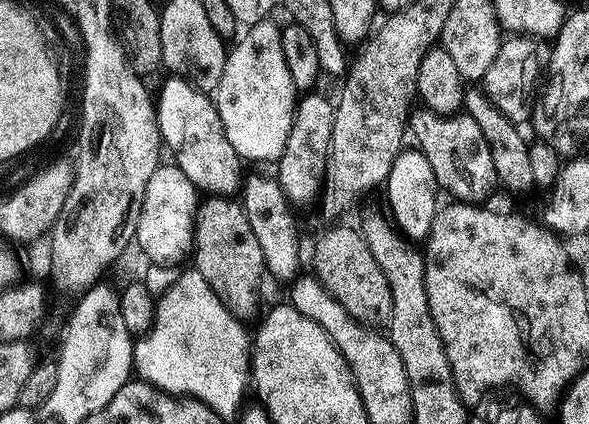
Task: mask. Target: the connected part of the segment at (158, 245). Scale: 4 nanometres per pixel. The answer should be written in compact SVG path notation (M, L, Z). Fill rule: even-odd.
M160 164L149 176L141 208L137 211L134 241L143 254L155 262L179 262L190 255L195 241L195 215L201 201L200 191L174 164Z

